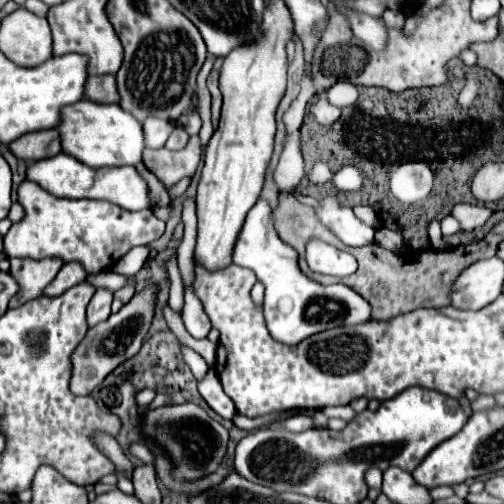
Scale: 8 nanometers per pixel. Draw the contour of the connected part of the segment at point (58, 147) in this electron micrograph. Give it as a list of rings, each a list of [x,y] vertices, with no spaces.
[[[56,128],[44,132],[30,132],[10,144],[10,150],[26,162],[52,158],[62,152],[62,140]]]

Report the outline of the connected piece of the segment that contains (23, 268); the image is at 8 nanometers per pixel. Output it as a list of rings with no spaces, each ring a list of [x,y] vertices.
[[[10,258],[10,274],[18,284],[18,294],[9,301],[8,308],[16,308],[28,300],[40,298],[44,288],[56,278],[62,262],[56,258],[46,260],[28,260],[28,258]]]

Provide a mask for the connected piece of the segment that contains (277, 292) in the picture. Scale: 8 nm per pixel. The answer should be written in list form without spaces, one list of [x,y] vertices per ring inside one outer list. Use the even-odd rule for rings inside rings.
[[[258,200],[252,210],[246,216],[244,228],[240,232],[240,238],[236,242],[234,248],[234,264],[242,266],[242,268],[250,268],[256,278],[266,286],[266,296],[264,296],[264,316],[266,316],[266,326],[268,332],[274,340],[282,342],[282,344],[298,344],[300,340],[330,330],[330,328],[338,328],[338,326],[350,326],[350,324],[360,324],[360,322],[368,322],[372,320],[372,306],[368,306],[368,302],[356,294],[352,288],[344,286],[344,284],[318,284],[312,278],[308,278],[300,266],[298,266],[298,254],[292,246],[288,246],[286,242],[280,240],[276,228],[274,228],[274,218],[272,218],[272,208],[266,200]]]

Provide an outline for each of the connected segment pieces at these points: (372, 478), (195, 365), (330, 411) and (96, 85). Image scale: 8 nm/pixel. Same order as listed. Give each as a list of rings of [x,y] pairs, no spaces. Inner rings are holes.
[[[375,466],[369,468],[364,476],[367,485],[371,488],[376,488],[376,489],[381,489],[382,477],[383,477],[383,472],[378,468],[376,468]]]
[[[180,342],[180,352],[182,352],[184,362],[186,362],[188,368],[192,370],[192,374],[200,380],[200,378],[206,374],[206,370],[208,370],[208,364],[204,362],[204,358],[202,358],[198,352],[190,350],[190,348],[188,348],[186,344],[182,344],[182,342]]]
[[[334,406],[334,408],[324,408],[322,412],[324,412],[324,414],[328,414],[330,418],[344,418],[346,422],[348,422],[348,420],[352,420],[352,418],[356,416],[356,412],[354,412],[352,408],[348,408],[348,406]]]
[[[112,74],[90,76],[86,82],[86,98],[92,102],[102,102],[102,104],[118,104],[120,94],[116,86],[116,76]]]

